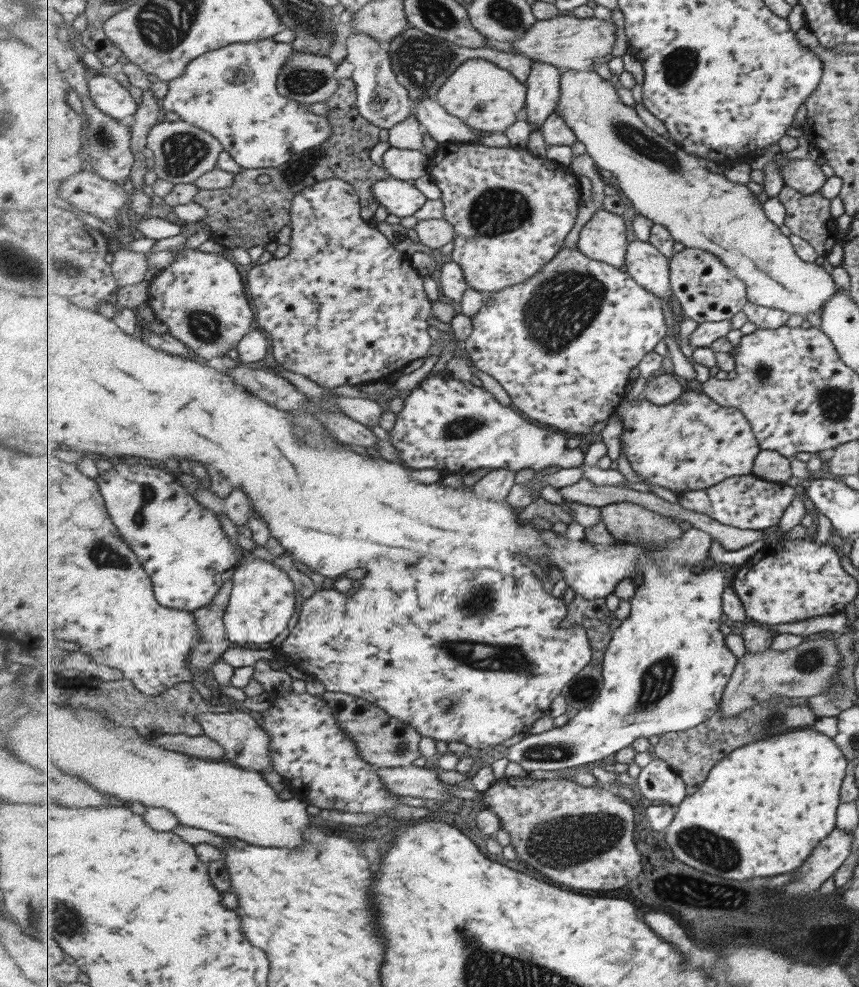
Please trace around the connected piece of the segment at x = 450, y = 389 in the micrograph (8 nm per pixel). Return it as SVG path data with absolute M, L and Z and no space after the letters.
M449 366L435 375L425 377L420 385L411 390L411 395L404 400L402 411L396 415L396 423L389 432L392 446L396 449L398 458L404 466L411 469L423 470L434 468L440 472L450 470L473 470L475 468L500 469L508 468L519 472L521 468L531 468L535 476L545 467L559 466L560 468L582 468L586 463L586 453L567 448L567 438L555 430L539 428L525 418L519 416L517 411L501 406L493 394L485 388L471 384L465 380L457 380L453 372L448 372Z

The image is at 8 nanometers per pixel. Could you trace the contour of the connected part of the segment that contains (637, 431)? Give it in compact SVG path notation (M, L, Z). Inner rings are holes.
M698 387L686 390L681 398L665 406L655 405L646 398L639 400L625 396L616 413L622 419L623 430L619 437L621 452L629 460L633 470L643 475L647 481L674 490L677 495L685 494L685 491L715 486L732 476L753 474L756 458L762 451L744 412L737 408L719 405Z

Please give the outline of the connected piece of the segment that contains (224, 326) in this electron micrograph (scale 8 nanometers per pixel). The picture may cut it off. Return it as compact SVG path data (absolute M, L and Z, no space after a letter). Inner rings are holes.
M197 249L179 253L175 260L149 283L148 292L148 303L157 320L166 324L169 334L184 342L201 359L207 361L217 356L226 356L229 350L237 348L244 336L251 332L251 326L255 322L255 312L251 310L250 298L245 294L243 278L231 258L225 258L225 253L219 255Z

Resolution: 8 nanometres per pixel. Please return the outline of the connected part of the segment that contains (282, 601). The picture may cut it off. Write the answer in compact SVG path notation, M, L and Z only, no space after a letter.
M252 559L241 563L234 574L234 587L224 616L226 638L238 646L259 646L279 638L295 616L293 580L271 561Z

